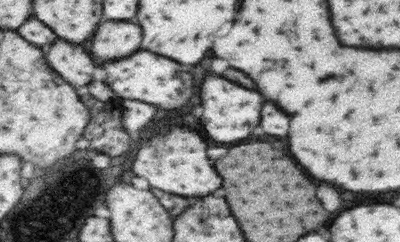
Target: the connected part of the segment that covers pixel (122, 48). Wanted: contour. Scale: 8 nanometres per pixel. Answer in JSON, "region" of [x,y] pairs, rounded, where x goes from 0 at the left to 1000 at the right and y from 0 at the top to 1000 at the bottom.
{"region":[[[268,87],[243,128],[243,161],[233,161],[233,219],[253,244],[303,244],[323,236],[353,178],[353,120],[333,95],[293,95]]]}

